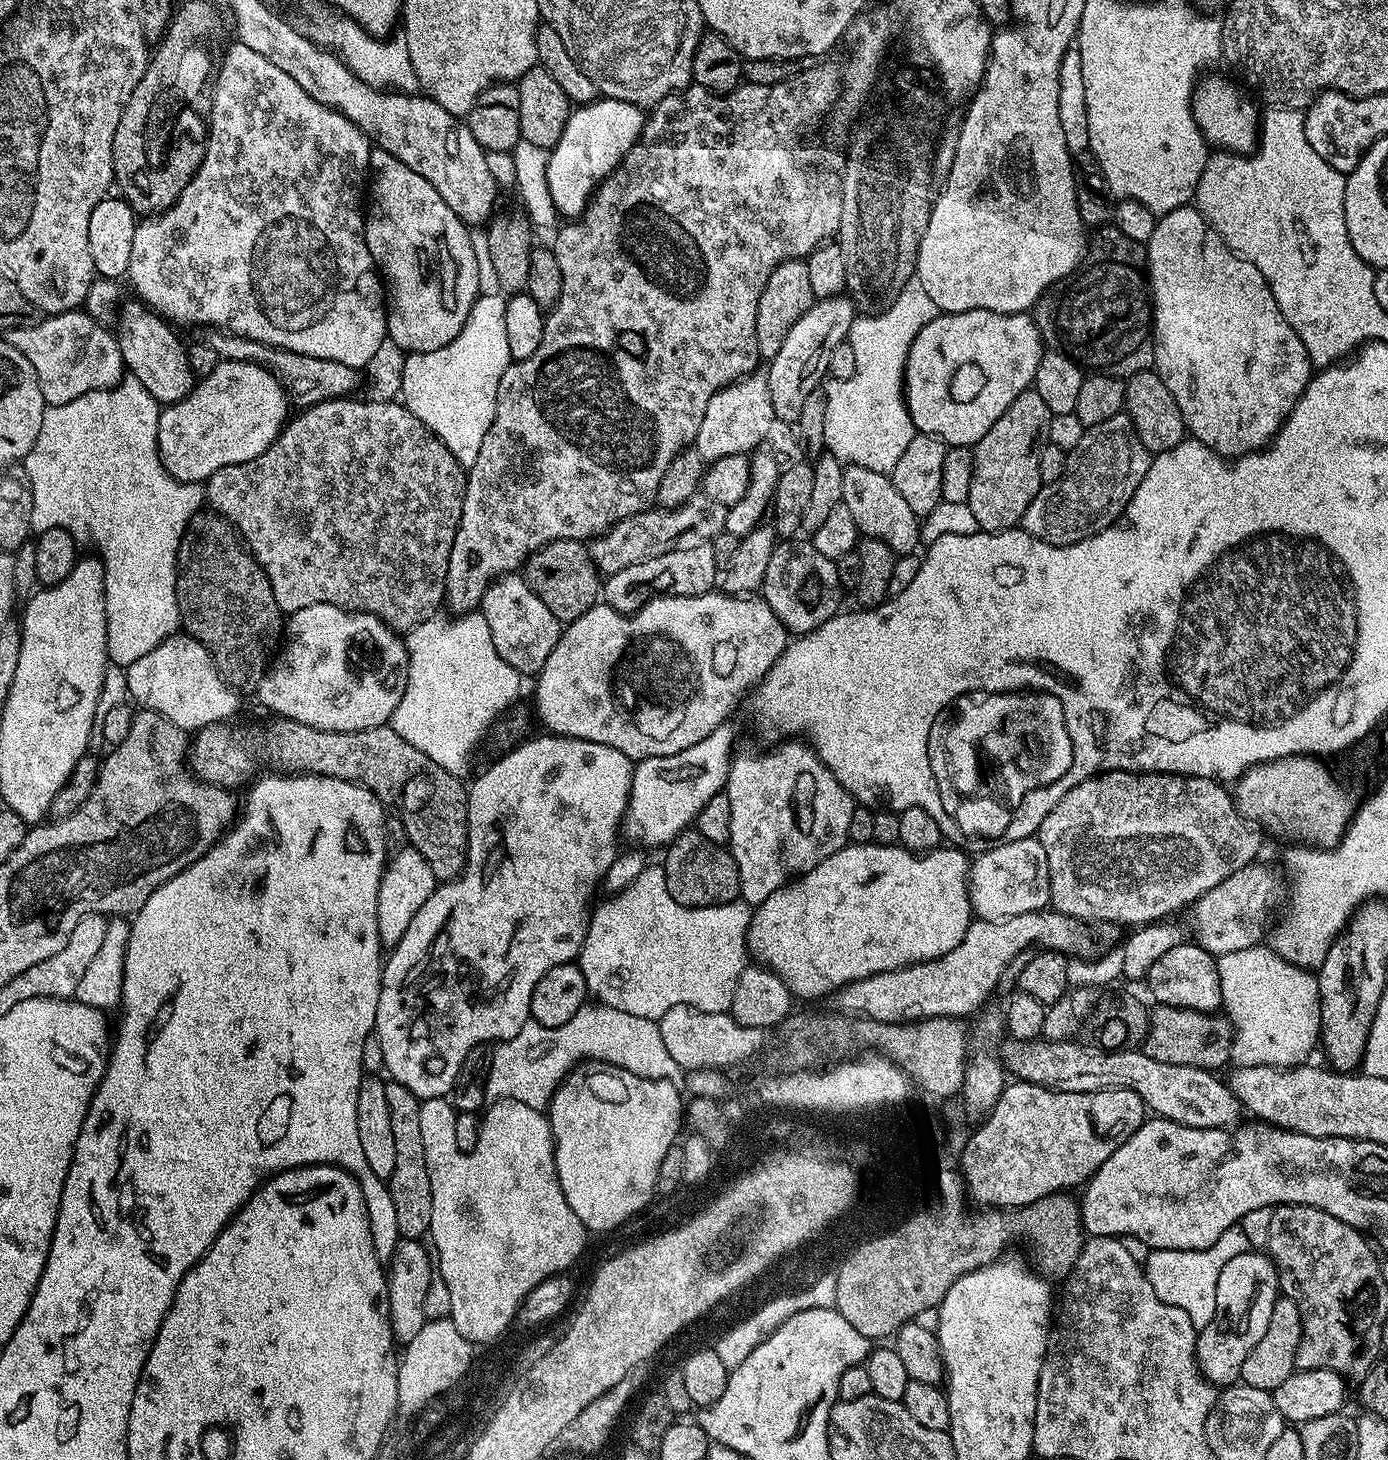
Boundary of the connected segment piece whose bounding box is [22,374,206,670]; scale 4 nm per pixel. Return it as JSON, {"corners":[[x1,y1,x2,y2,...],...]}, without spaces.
{"corners":[[131,374,114,388,103,388,90,394,82,394,82,398,74,398,74,402,54,404,44,409,42,418,42,430,38,430,38,438,34,446,22,461,22,472,28,481,29,490,32,492,33,512,32,530,39,534,46,530,61,528,69,532,81,545,93,544,97,548,98,558,104,563,104,601,106,602,106,646,108,647,108,659,113,665,127,669,142,654,150,654,154,646,158,646,166,638,177,635,180,628,180,615,178,614,178,598,176,597,176,555,180,549,180,543,184,537,184,531,188,529,188,523,192,517,201,511,206,500,206,492,200,484,182,484,164,469,160,461,158,450,158,418,162,406,134,378]]}

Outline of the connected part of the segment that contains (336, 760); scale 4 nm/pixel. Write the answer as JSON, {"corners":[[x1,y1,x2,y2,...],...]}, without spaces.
{"corners":[[283,718,268,719,272,720,266,721,261,728,239,728,236,722,225,722,199,729,194,736,194,747,186,757,187,767,192,775,205,784,218,784,229,790,235,789,235,784,246,784,249,778,255,777,261,770,329,776,351,784,360,784,400,817,405,826,407,843,418,850,422,858,426,858,437,881,454,880,463,872,464,863,468,861,468,788,461,777,442,770,442,766,426,758,422,750,414,750,414,746,410,746,410,742,406,742,406,738,399,736,390,726,357,732,335,732,314,730,305,724]]}

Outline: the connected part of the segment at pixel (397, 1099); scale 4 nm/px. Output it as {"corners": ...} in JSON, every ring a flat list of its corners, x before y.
{"corners":[[395,1082,386,1083,386,1102,390,1105,390,1127,398,1153,394,1174,392,1179,387,1181,390,1194,394,1198,394,1211,398,1214,398,1230,405,1240,420,1240,429,1235,432,1205,430,1178,426,1170,426,1154,422,1146,422,1129,418,1119,422,1102,414,1094,410,1094,406,1086]]}

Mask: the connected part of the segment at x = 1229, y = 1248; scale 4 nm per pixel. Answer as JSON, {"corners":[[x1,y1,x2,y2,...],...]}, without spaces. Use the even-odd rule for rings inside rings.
{"corners":[[1235,1224,1230,1230,1222,1234,1214,1244,1202,1250,1160,1250,1153,1249,1144,1263,1145,1276,1150,1282,1156,1296,1164,1304,1178,1306,1179,1309,1185,1310,1190,1314,1190,1320,1199,1330,1205,1328,1210,1319,1214,1316,1214,1310,1217,1309,1217,1282,1218,1275,1221,1274,1222,1268,1230,1262,1231,1258,1236,1258,1249,1249,1249,1244,1242,1230,1241,1225]]}

